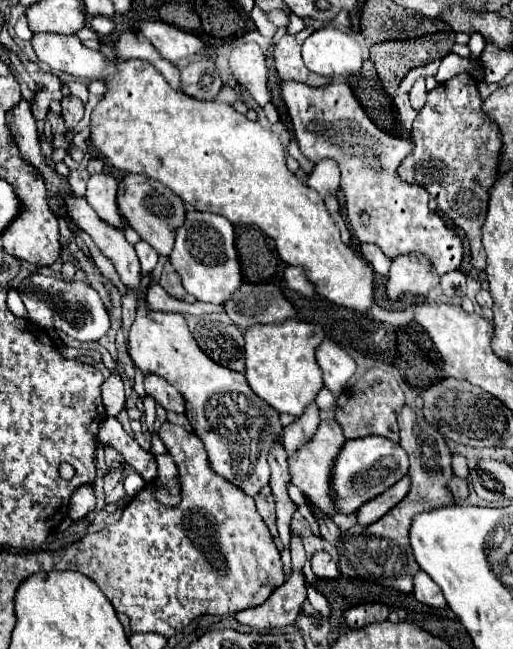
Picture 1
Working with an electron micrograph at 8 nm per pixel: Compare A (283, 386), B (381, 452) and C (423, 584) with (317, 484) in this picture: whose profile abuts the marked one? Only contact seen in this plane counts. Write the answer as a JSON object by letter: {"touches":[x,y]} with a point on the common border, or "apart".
{"A":"apart","B":{"touches":[332,477]},"C":"apart"}

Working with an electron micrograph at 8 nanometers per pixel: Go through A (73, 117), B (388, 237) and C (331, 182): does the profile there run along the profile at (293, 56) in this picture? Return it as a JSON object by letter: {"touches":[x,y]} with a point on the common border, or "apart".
{"A":"apart","B":{"touches":[305,83]},"C":"apart"}

